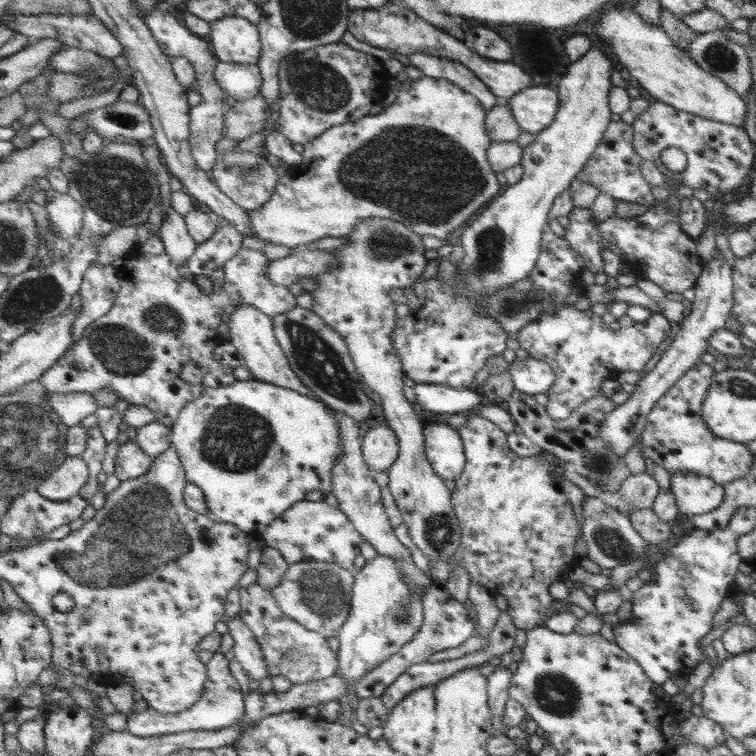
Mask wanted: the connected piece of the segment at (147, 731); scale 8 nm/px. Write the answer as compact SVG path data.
M215 652L213 658L207 662L207 668L209 668L207 690L203 698L197 702L197 706L179 714L159 714L157 710L151 710L151 708L147 708L145 712L133 712L131 716L127 716L127 730L141 738L163 738L163 736L179 734L179 732L219 730L219 728L237 724L245 716L245 696L241 692L239 680L233 676L229 668L229 660L221 652Z

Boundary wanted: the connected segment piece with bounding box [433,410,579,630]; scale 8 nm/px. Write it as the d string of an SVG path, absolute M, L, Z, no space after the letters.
M469 410L465 418L465 426L457 430L467 448L467 470L461 478L457 478L457 490L453 492L455 512L463 528L463 544L449 562L433 566L433 582L445 586L453 574L453 568L463 564L471 574L473 584L483 584L493 592L493 596L503 594L509 600L507 612L511 614L515 628L533 630L539 626L537 620L541 618L541 612L551 604L551 596L547 594L549 584L561 580L557 576L569 572L573 564L573 538L579 532L579 524L575 524L571 506L561 490L553 490L561 486L557 480L565 480L565 472L555 462L557 458L545 458L547 452L539 452L537 456L529 458L515 456L515 452L511 452L509 436L497 424L481 416L479 410Z

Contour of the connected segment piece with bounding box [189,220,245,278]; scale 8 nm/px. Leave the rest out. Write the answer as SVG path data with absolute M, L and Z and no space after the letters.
M217 220L219 230L215 238L211 238L207 244L201 244L195 256L189 260L189 270L199 276L211 276L215 270L229 270L229 262L237 256L237 252L243 248L245 234L237 232L229 222Z

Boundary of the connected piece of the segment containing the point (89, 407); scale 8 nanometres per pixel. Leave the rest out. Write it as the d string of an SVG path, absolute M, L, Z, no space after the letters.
M71 392L71 394L51 394L53 408L61 414L69 428L81 426L81 422L97 412L97 404L91 392Z

